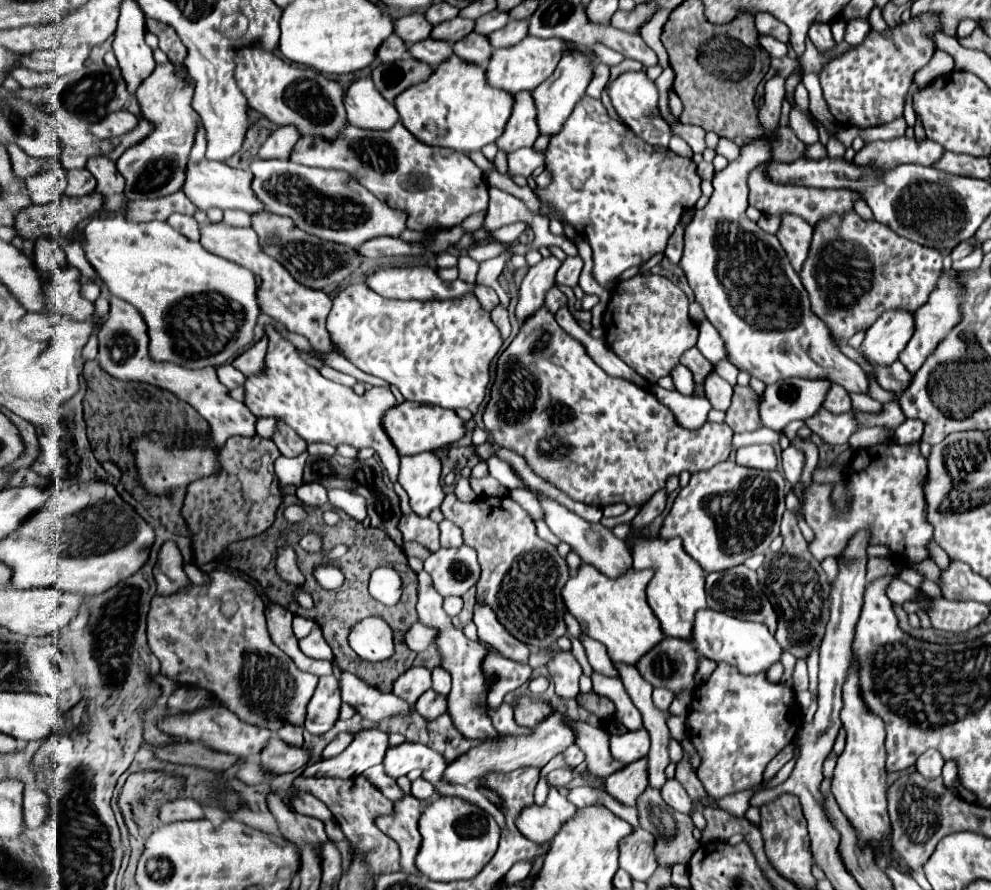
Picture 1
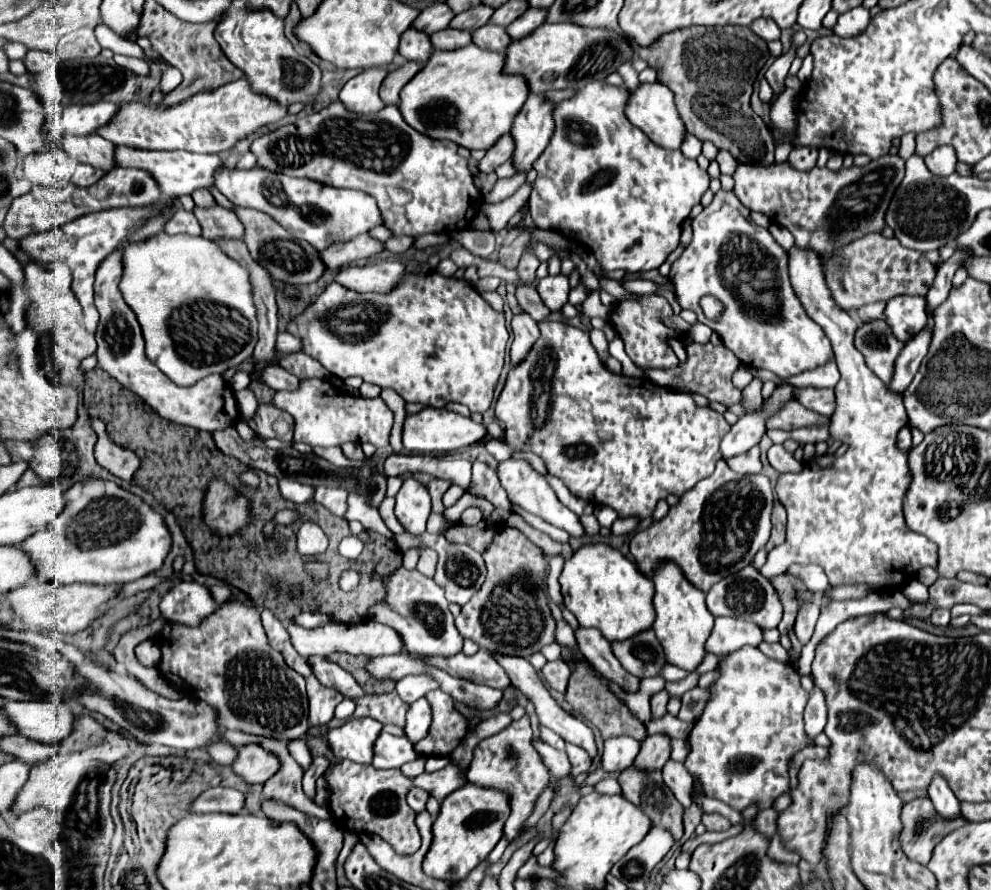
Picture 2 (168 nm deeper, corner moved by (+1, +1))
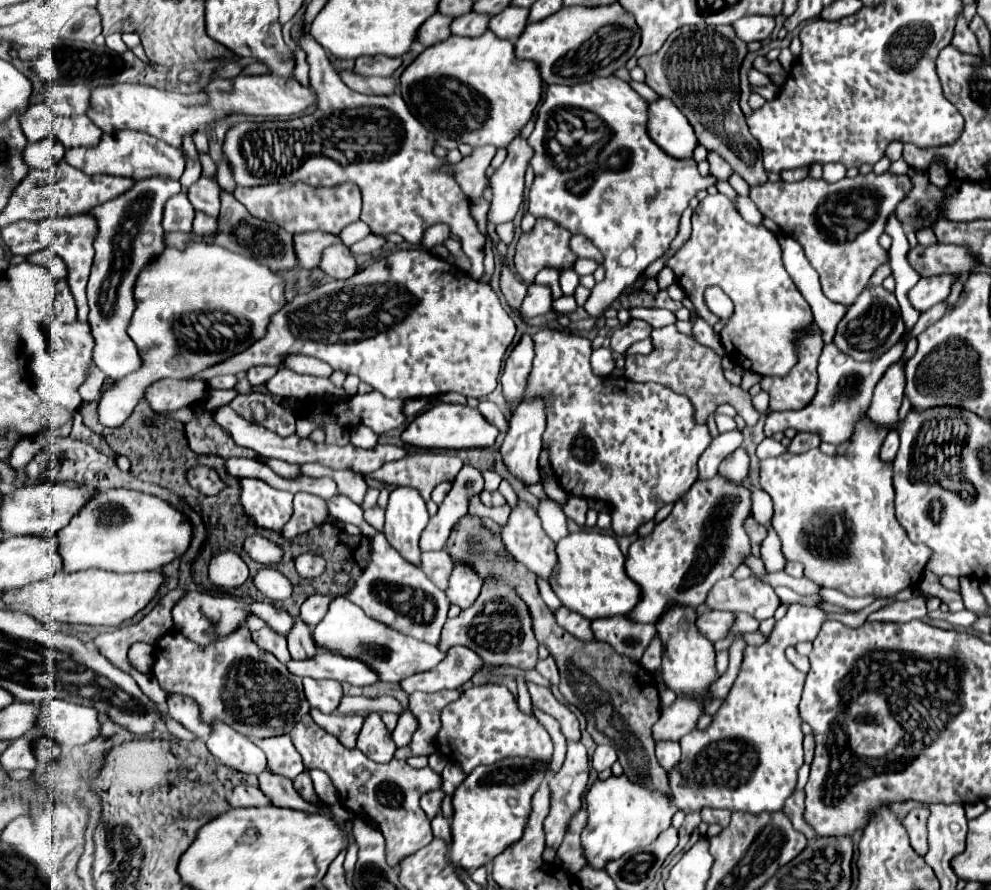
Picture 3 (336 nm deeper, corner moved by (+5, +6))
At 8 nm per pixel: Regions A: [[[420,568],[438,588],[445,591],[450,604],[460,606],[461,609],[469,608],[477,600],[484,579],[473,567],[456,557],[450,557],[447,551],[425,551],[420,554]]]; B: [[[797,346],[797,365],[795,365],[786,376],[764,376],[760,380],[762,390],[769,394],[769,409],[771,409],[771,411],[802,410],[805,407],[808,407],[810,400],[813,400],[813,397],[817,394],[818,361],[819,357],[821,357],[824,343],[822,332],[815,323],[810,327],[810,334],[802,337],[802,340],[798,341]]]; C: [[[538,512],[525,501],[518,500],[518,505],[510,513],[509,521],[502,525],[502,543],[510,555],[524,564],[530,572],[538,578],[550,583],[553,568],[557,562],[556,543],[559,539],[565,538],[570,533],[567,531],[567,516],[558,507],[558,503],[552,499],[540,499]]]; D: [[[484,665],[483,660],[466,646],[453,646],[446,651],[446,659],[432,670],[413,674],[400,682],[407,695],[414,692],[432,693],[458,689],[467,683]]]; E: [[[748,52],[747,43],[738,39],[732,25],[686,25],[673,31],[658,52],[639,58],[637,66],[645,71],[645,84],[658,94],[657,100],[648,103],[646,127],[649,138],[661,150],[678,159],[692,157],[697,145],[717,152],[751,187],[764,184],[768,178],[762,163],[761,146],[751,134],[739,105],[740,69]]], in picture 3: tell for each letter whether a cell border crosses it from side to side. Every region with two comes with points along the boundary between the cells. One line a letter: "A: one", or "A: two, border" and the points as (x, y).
A: two, border (451, 557), (451, 571), (445, 591)
B: one
C: two, border (537, 512), (543, 530), (555, 543)
D: one
E: two, border (658, 95), (667, 97), (680, 111), (691, 126), (698, 144)

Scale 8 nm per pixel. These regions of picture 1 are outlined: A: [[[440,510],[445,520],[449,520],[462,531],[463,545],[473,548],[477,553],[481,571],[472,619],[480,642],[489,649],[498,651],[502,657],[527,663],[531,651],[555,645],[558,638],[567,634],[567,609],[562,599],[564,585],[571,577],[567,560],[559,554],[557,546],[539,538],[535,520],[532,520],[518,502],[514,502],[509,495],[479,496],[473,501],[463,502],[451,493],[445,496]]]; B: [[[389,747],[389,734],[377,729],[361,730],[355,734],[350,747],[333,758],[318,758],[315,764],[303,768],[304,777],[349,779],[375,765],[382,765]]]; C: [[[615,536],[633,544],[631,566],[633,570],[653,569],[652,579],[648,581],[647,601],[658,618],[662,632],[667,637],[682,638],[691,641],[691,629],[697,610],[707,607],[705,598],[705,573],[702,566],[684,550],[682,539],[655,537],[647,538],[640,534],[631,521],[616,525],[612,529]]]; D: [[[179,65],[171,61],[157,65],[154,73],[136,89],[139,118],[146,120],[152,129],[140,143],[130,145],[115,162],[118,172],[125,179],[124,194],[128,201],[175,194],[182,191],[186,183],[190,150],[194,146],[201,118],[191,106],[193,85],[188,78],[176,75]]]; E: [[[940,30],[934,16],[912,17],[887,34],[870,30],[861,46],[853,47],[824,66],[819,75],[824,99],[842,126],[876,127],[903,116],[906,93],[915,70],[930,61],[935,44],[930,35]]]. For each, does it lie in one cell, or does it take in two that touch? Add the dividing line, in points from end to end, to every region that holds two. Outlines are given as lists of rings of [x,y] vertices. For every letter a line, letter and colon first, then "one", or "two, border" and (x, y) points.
A: two, border (477, 601), (484, 601), (490, 605), (497, 619), (515, 637), (522, 641), (530, 651)
B: one
C: one
D: one
E: one

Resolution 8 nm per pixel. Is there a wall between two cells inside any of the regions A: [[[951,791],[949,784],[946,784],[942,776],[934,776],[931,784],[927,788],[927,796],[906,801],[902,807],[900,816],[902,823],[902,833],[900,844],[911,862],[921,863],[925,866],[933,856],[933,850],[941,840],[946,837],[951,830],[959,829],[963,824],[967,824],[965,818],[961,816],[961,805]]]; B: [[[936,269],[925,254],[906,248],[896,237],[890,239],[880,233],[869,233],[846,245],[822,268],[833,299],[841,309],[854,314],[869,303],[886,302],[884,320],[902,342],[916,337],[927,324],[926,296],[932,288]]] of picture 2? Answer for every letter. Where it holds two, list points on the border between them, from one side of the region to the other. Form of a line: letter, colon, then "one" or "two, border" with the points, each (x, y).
A: two, border (928, 795), (933, 810), (943, 819), (950, 822), (961, 817)
B: two, border (925, 296), (920, 294), (898, 294), (885, 301)

